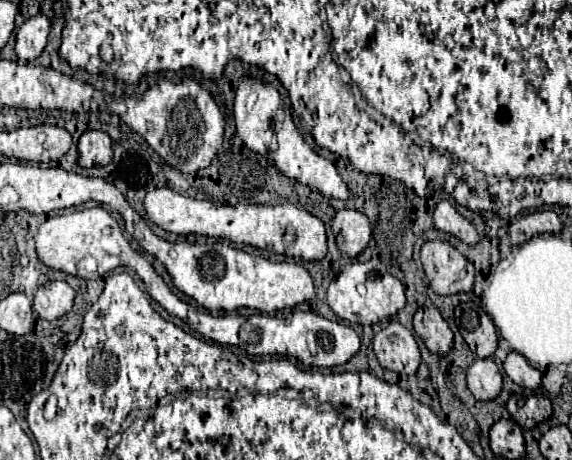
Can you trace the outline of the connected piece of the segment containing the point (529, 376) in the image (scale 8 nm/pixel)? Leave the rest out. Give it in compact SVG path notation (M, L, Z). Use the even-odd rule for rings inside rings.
M510 352L504 360L504 370L506 374L520 386L536 390L540 386L540 372L532 368L526 358L520 352Z

